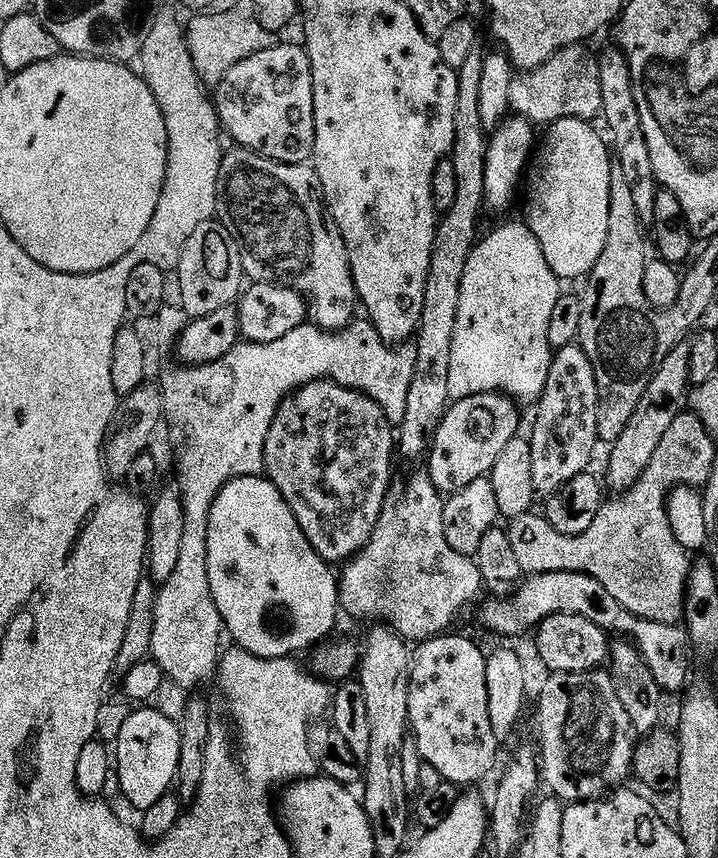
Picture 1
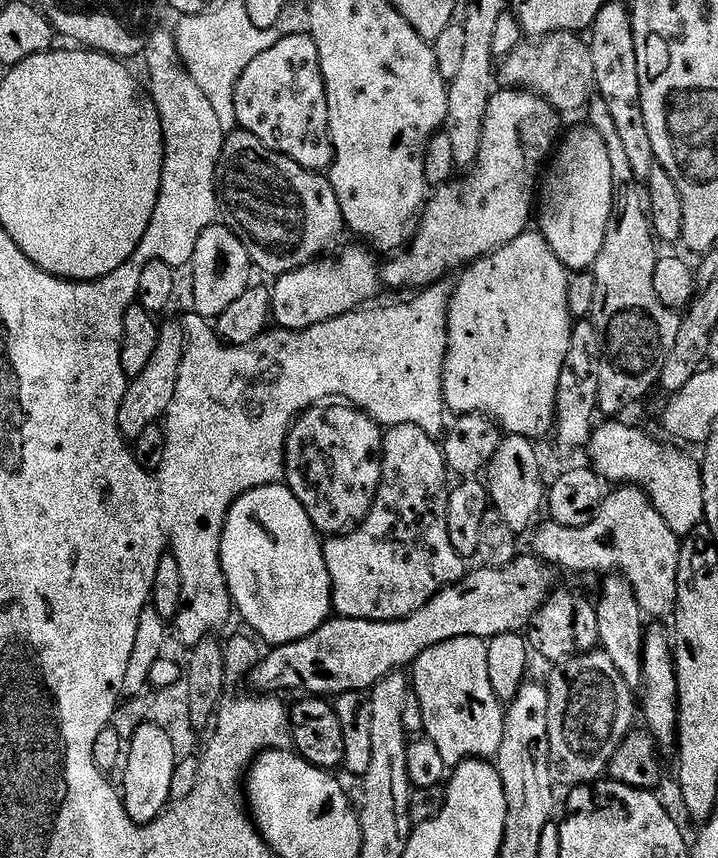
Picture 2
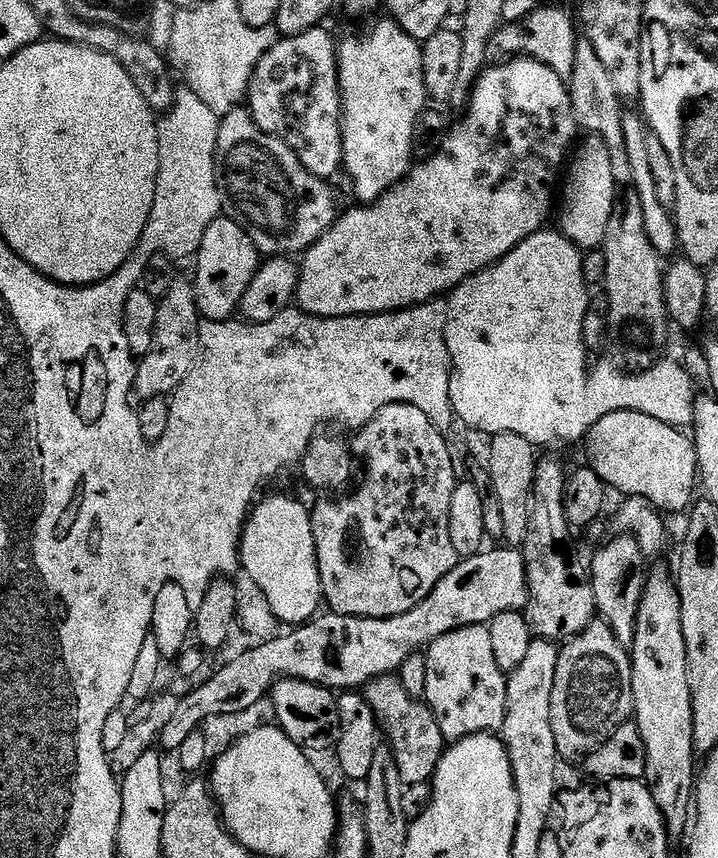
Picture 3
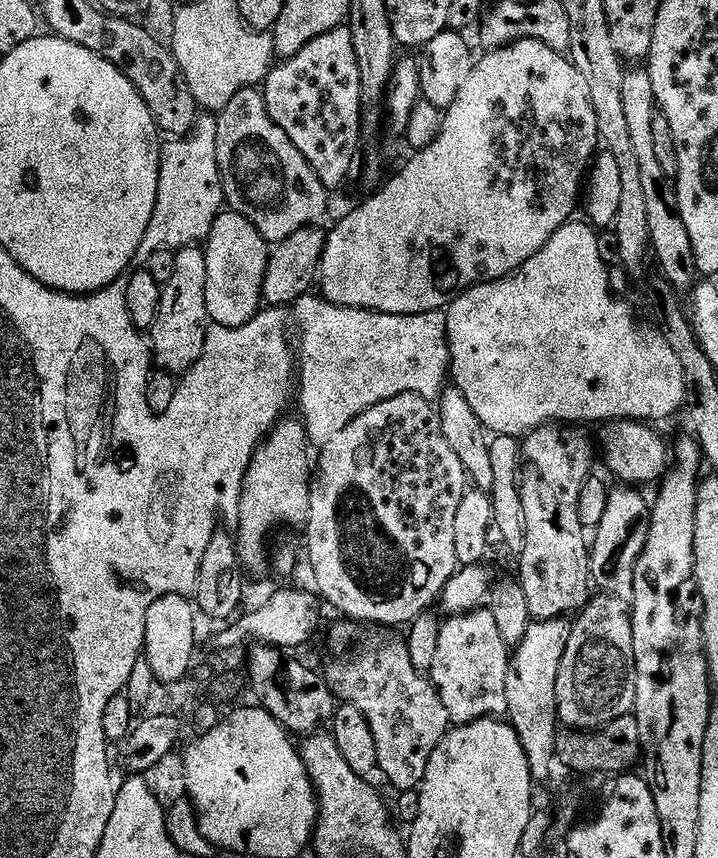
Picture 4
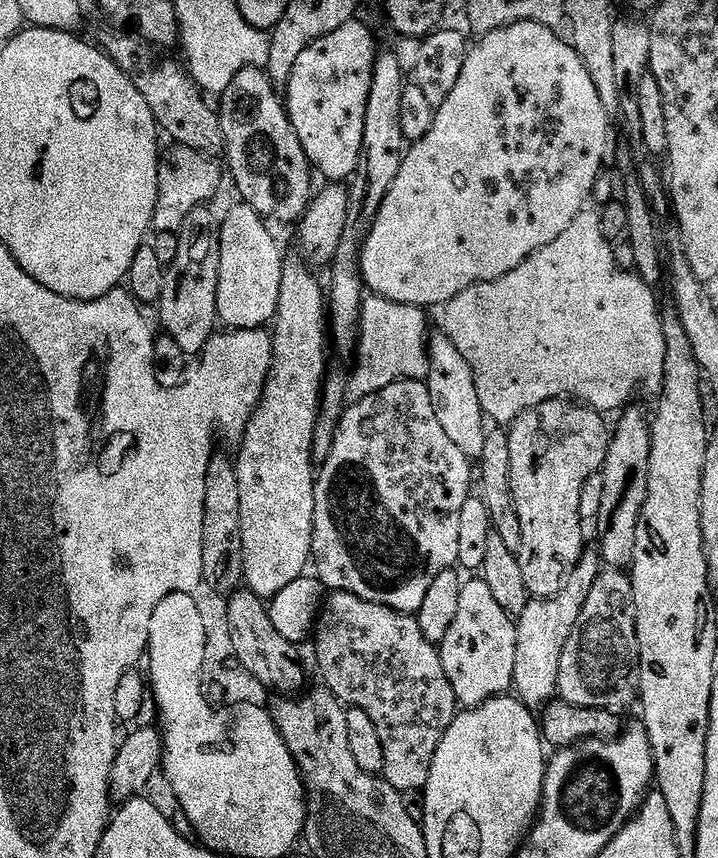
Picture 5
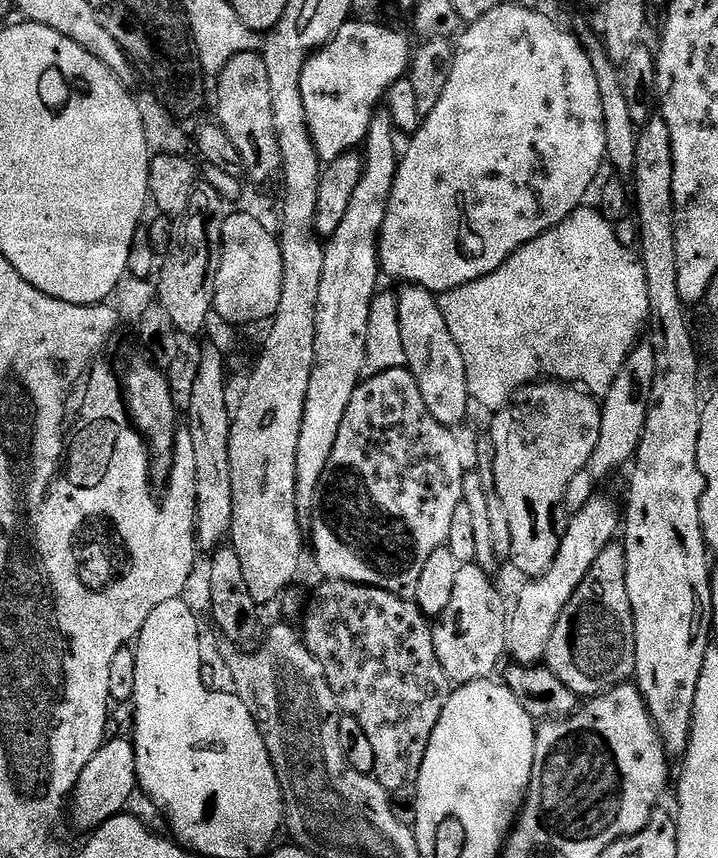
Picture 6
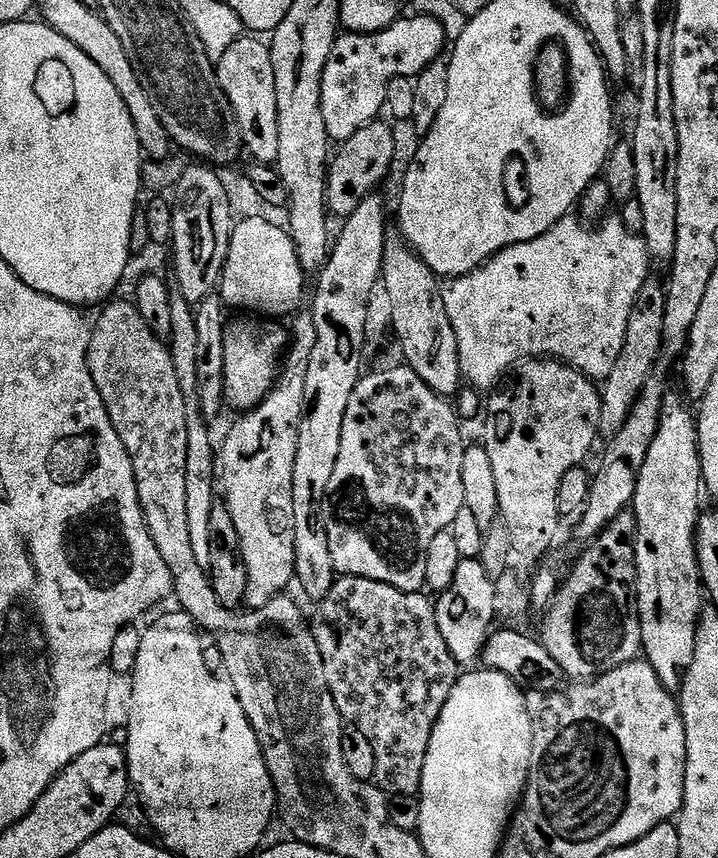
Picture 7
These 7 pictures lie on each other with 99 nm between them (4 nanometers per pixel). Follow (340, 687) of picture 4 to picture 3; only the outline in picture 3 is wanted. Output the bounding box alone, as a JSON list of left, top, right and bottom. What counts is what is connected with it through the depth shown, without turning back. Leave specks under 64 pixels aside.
[362,675,446,785]

